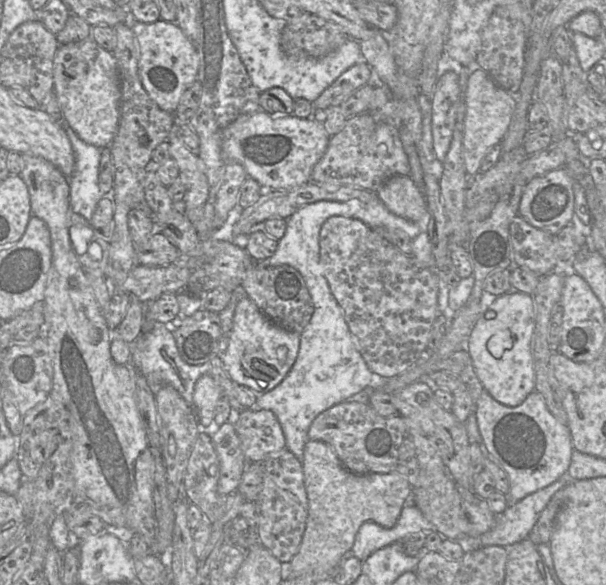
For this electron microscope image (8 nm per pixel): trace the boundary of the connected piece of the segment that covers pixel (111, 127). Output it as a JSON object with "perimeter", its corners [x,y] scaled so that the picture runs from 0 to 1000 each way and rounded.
{"perimeter":[[[152,65],[97,77],[87,103],[87,142],[104,200],[142,244],[167,256],[186,243],[198,205],[200,147],[195,109],[186,91],[165,80]]]}

